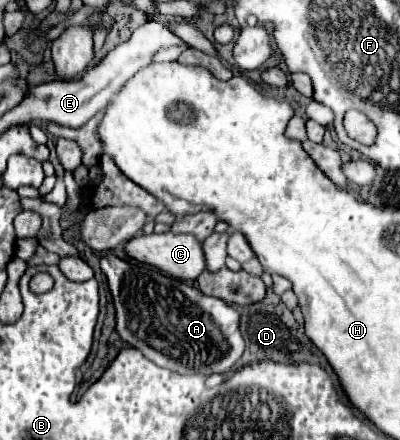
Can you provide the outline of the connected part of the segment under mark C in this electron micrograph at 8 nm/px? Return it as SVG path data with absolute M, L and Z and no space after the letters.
M150 234L150 236L138 236L132 238L124 244L124 250L130 258L142 262L142 264L150 264L156 266L160 270L164 270L166 274L180 278L180 280L196 280L198 274L206 268L206 260L204 260L204 252L202 252L202 244L192 236L192 234Z

